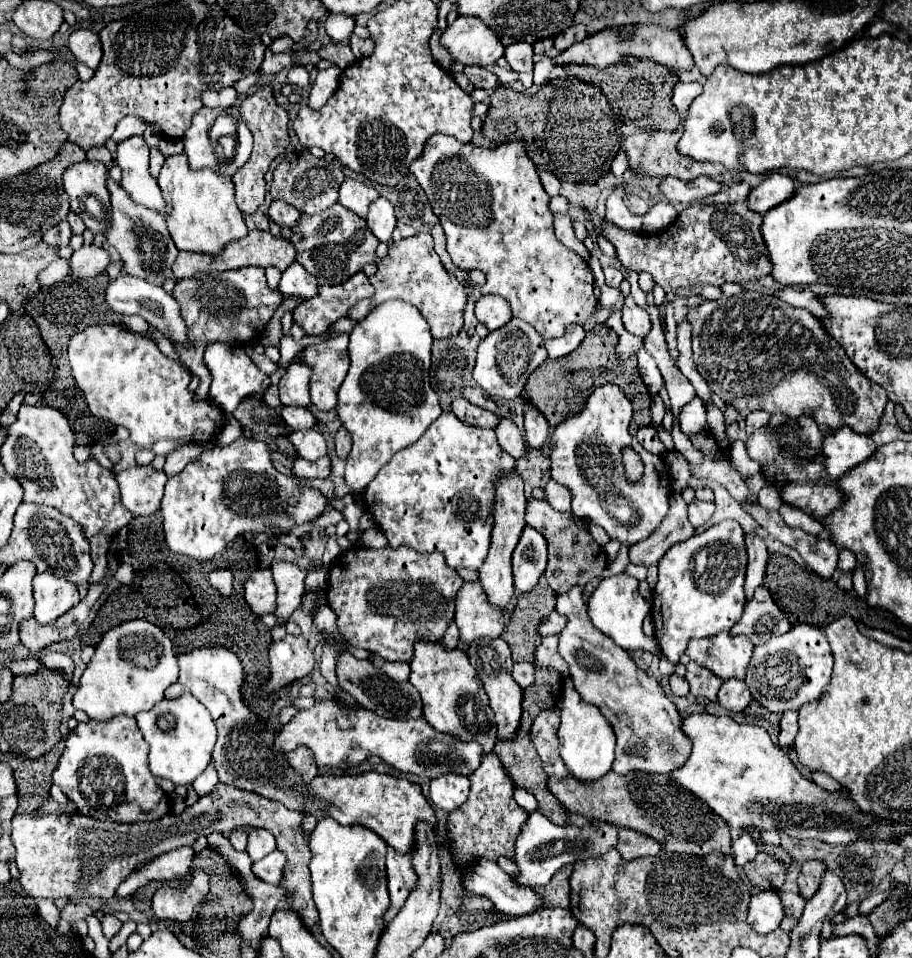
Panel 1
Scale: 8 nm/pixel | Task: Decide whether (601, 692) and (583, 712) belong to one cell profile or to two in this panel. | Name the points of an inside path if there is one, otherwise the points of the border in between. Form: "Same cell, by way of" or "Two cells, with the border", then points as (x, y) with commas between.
Two cells, with the border (570, 677), (573, 679), (576, 691), (581, 695), (581, 698), (586, 703), (597, 705), (602, 715), (609, 719), (617, 739), (615, 757)

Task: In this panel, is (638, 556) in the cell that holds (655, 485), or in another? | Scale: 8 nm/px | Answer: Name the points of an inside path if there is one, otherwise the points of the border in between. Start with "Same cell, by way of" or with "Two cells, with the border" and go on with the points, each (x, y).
Two cells, with the border (630, 546), (643, 541), (658, 528), (662, 519), (670, 510), (670, 495), (672, 491)

